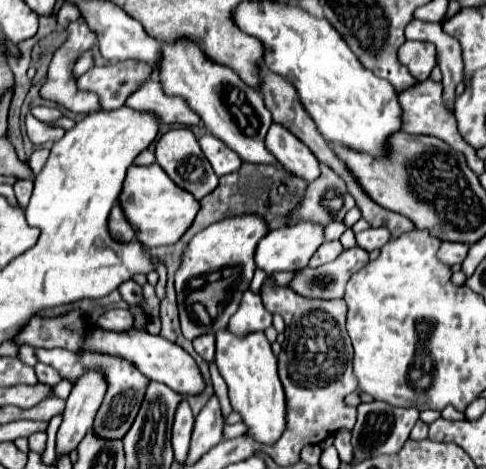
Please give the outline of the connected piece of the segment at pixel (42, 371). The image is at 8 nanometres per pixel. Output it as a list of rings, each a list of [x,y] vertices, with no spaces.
[[[44,363],[36,365],[36,377],[38,377],[40,383],[50,385],[50,387],[54,387],[56,383],[60,383],[60,375],[56,373],[56,369],[52,369],[52,367],[44,365]]]

